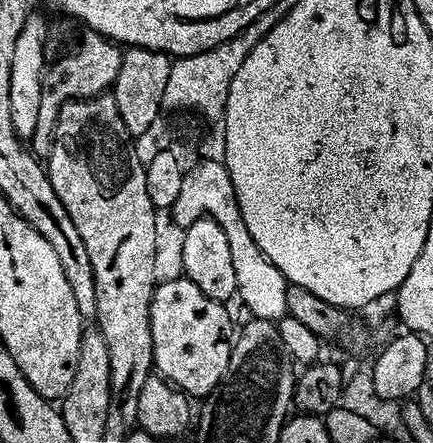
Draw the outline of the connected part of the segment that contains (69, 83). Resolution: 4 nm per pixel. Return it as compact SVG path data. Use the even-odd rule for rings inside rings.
M61 19L54 29L48 30L45 60L49 66L41 83L39 127L31 139L32 152L41 159L48 158L53 150L53 139L57 136L57 120L67 102L100 97L116 86L119 71L123 67L123 49L108 37L99 35L99 31L82 25L80 21Z

